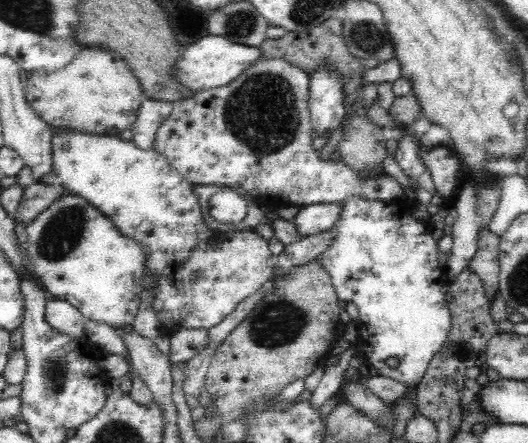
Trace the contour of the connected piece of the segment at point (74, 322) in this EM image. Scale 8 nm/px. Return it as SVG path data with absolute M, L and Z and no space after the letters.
M48 298L45 301L45 315L52 328L75 338L85 335L85 323L88 321L67 301L58 298Z

